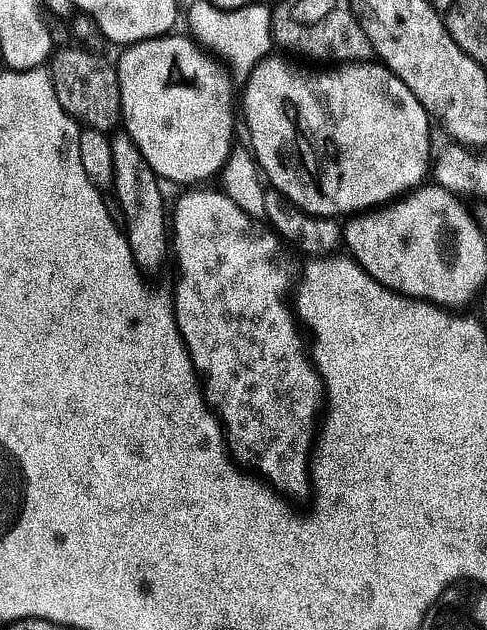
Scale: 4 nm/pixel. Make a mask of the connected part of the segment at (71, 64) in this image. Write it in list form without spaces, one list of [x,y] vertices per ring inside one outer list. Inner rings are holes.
[[[57,49],[50,59],[50,73],[58,100],[66,113],[75,118],[81,127],[112,132],[122,122],[120,76],[115,65],[107,66],[93,51]]]

